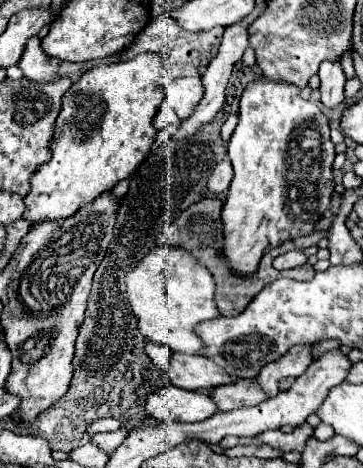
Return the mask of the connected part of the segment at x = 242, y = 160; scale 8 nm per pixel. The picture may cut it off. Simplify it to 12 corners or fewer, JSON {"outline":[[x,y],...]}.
{"outline":[[264,77],[222,125],[236,277],[314,231],[334,191],[328,119]]}

